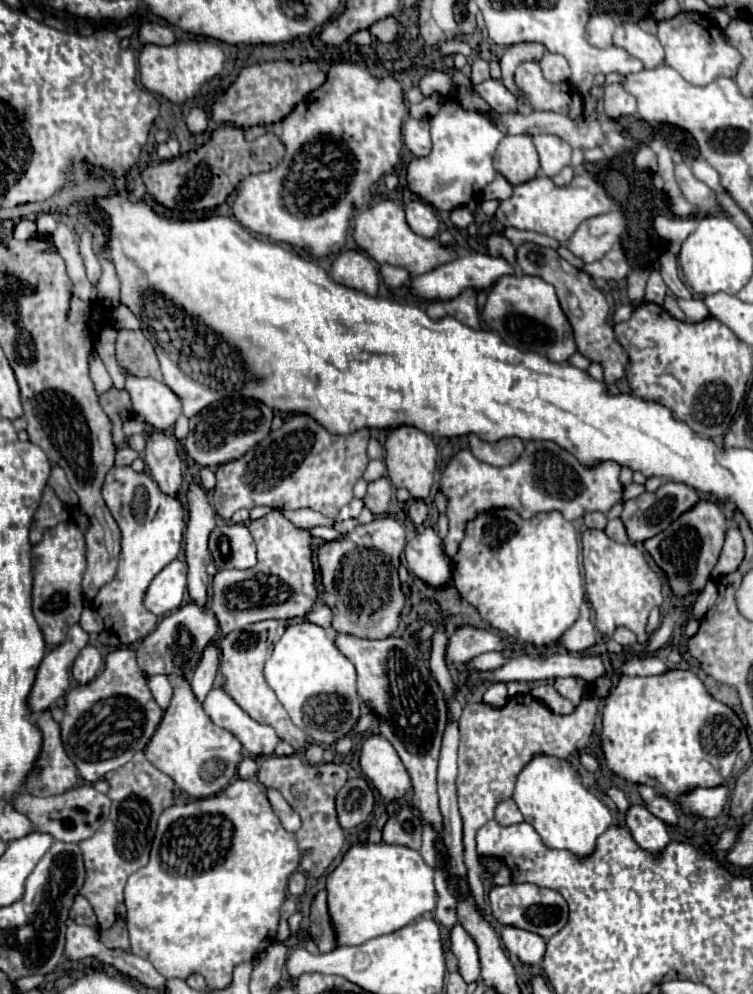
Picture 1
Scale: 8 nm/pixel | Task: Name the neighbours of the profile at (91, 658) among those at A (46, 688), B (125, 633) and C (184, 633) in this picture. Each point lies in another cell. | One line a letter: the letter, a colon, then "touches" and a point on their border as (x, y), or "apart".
A: touches (76, 658)
B: apart
C: apart

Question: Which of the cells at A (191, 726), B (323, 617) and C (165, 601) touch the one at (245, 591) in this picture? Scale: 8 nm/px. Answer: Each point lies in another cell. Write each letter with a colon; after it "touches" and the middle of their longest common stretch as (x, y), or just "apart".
A: apart
B: touches (309, 611)
C: apart

